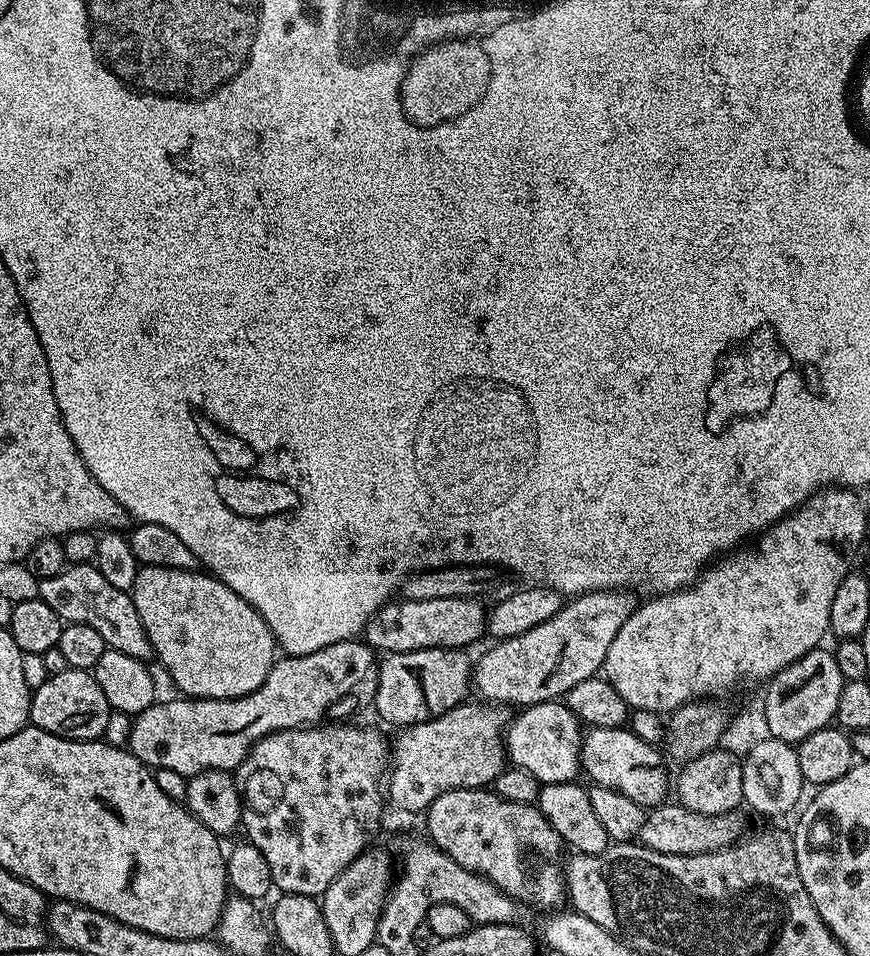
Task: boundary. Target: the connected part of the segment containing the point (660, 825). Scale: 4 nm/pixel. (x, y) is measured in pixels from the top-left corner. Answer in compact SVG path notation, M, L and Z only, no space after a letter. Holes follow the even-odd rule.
M665 802L649 811L644 817L644 825L638 837L645 848L662 854L702 854L719 848L728 848L741 839L739 811L726 814L694 814L679 802ZM672 803L672 804L671 804Z

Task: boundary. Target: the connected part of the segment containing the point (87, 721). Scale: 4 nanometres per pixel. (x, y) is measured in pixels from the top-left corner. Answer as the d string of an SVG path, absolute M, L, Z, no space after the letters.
M70 667L62 674L54 674L46 682L42 682L42 686L31 693L28 705L28 714L35 727L67 740L101 739L112 712L95 675L88 670Z

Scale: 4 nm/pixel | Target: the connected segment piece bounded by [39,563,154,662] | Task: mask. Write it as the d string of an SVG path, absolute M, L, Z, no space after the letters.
M95 563L74 564L64 568L62 574L54 574L54 578L40 581L39 599L44 600L46 606L60 616L61 621L94 626L94 630L102 634L108 648L145 662L153 659L152 643L142 626L142 618L138 618L131 595L118 590L118 586L110 586Z

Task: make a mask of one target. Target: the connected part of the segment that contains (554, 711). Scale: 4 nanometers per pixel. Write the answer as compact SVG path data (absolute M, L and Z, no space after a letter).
M560 700L527 705L511 717L506 729L506 756L515 767L534 774L541 785L571 784L581 775L582 721Z

